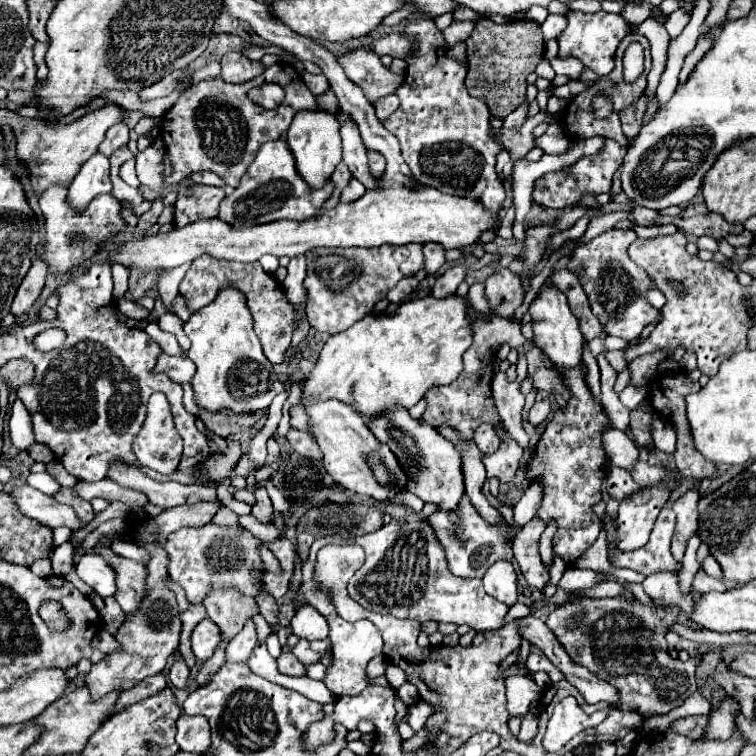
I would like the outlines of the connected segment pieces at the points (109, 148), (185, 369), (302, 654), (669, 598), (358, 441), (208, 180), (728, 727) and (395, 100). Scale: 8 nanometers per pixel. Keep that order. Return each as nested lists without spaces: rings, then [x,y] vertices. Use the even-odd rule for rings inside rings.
[[[116,123],[114,127],[110,127],[108,131],[106,131],[106,139],[100,143],[100,147],[98,147],[98,153],[102,153],[102,155],[112,155],[118,147],[122,147],[122,145],[126,145],[128,143],[128,127],[126,127],[126,123]]]
[[[162,353],[154,367],[158,373],[168,375],[174,383],[188,383],[194,375],[194,363],[188,357],[172,357]]]
[[[300,639],[300,643],[294,647],[292,653],[294,653],[304,665],[312,665],[312,663],[318,663],[318,661],[320,661],[320,655],[310,649],[310,643],[308,643],[306,639]]]
[[[660,571],[660,573],[648,575],[642,581],[642,587],[654,599],[662,599],[666,603],[678,603],[682,611],[686,611],[686,607],[690,605],[690,599],[692,599],[692,595],[682,595],[680,593],[678,579],[670,571]]]
[[[334,399],[308,405],[306,413],[310,415],[310,433],[318,439],[320,451],[324,455],[324,467],[336,483],[340,483],[348,491],[370,495],[376,501],[394,501],[394,497],[400,493],[398,485],[378,483],[366,461],[366,455],[370,455],[372,451],[378,451],[380,447],[380,441],[366,427],[366,421],[352,407]]]
[[[202,171],[202,173],[194,173],[190,175],[190,179],[194,183],[202,183],[202,185],[214,185],[214,187],[224,187],[224,181],[216,175],[216,173],[208,173],[208,171]]]
[[[728,697],[720,703],[718,711],[710,713],[710,723],[706,727],[704,739],[728,739],[730,731],[734,731],[736,721],[734,713],[738,711],[738,703],[734,703],[734,697]]]
[[[395,94],[379,99],[374,106],[376,116],[378,119],[383,121],[386,119],[386,117],[388,117],[388,115],[391,115],[394,111],[396,111],[396,109],[399,107],[399,104],[399,98]]]

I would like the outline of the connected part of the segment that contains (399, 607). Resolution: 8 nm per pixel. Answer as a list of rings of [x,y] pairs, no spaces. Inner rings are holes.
[[[392,521],[378,531],[362,535],[358,543],[366,551],[366,559],[362,569],[348,581],[348,595],[364,605],[364,609],[416,619],[420,623],[428,619],[454,625],[466,623],[476,631],[502,627],[508,607],[488,597],[480,579],[458,579],[450,575],[442,547],[438,547],[438,539],[434,539],[434,531],[430,531],[426,521]]]

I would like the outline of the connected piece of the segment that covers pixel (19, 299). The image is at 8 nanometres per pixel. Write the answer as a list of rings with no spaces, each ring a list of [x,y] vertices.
[[[36,259],[34,265],[30,267],[28,275],[20,283],[18,293],[14,297],[14,303],[12,303],[14,317],[22,317],[32,309],[34,301],[40,297],[40,293],[44,289],[44,281],[46,281],[46,267],[42,267],[42,263],[38,263],[38,259]]]

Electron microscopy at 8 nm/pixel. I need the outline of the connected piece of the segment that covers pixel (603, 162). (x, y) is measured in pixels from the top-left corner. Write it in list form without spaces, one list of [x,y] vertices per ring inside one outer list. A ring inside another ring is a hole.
[[[606,139],[604,147],[590,157],[582,157],[580,161],[576,161],[572,167],[568,167],[566,171],[554,171],[554,173],[546,173],[540,179],[536,179],[534,183],[534,191],[532,191],[532,199],[536,205],[542,207],[552,207],[552,209],[564,209],[570,205],[578,205],[578,201],[584,195],[600,195],[600,193],[610,193],[610,185],[612,185],[612,177],[618,169],[618,165],[622,163],[624,157],[624,147],[620,143],[616,143],[614,139]]]

